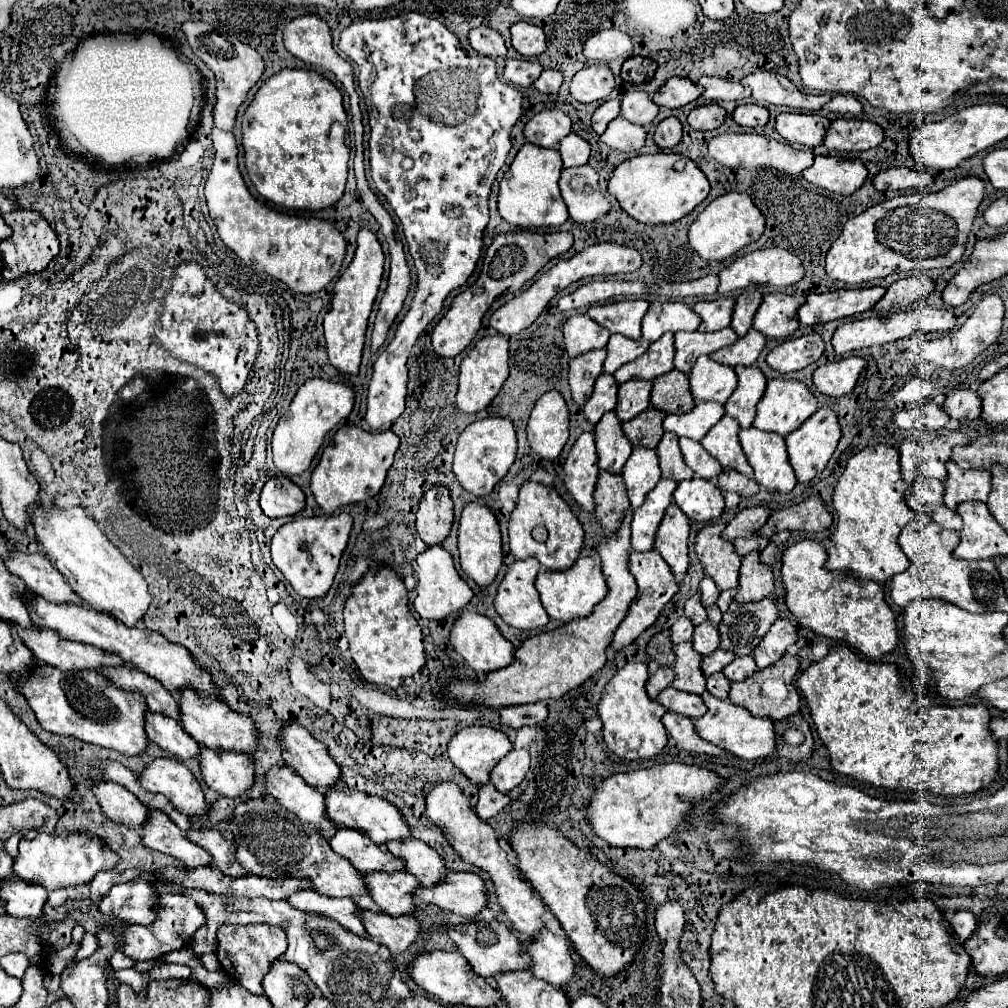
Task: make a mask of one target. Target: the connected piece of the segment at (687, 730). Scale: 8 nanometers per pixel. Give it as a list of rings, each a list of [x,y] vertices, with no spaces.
[[[666,712],[662,716],[662,724],[668,730],[668,734],[676,740],[678,748],[714,748],[714,744],[704,742],[696,730],[690,718],[676,714],[676,712]]]

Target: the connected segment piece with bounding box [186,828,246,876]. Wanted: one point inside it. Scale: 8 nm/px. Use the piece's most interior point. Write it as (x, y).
(219, 845)

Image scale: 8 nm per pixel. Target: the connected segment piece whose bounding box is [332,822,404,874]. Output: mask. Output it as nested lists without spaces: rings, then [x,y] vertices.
[[[334,822],[334,826],[336,826],[336,834],[332,836],[332,850],[336,852],[336,854],[340,854],[340,856],[344,856],[344,858],[348,858],[350,860],[350,864],[356,868],[356,870],[360,870],[362,874],[366,874],[366,872],[396,872],[396,870],[404,870],[404,864],[398,860],[398,858],[392,858],[392,854],[388,854],[388,850],[384,850],[382,846],[376,846],[368,836],[364,836],[364,834],[360,834],[358,830],[352,830],[352,828],[344,828],[344,826],[338,826],[336,822]]]

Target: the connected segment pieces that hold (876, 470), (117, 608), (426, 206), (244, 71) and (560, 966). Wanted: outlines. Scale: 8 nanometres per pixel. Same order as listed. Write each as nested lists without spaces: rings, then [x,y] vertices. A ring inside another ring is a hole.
[[[876,444],[852,456],[832,494],[838,524],[826,548],[828,560],[824,568],[852,574],[858,580],[874,582],[884,582],[904,572],[910,562],[898,546],[898,534],[916,516],[904,502],[908,488],[910,484],[904,484],[900,478],[900,460],[896,448]]]
[[[34,504],[30,508],[32,524],[38,540],[46,550],[46,556],[66,576],[72,590],[94,610],[108,612],[116,620],[134,628],[140,622],[152,602],[146,580],[130,566],[126,556],[100,532],[94,520],[90,520],[84,508],[48,508]]]
[[[418,12],[350,24],[346,30],[342,30],[338,48],[358,66],[358,86],[362,90],[370,118],[368,148],[372,182],[400,218],[410,246],[410,256],[414,258],[418,272],[418,286],[412,306],[400,322],[394,340],[374,362],[374,372],[368,388],[366,422],[372,430],[386,430],[406,408],[406,362],[412,346],[426,330],[426,326],[434,320],[434,316],[442,310],[444,298],[454,288],[464,284],[476,268],[482,250],[482,234],[490,219],[490,186],[512,148],[510,130],[522,114],[522,92],[498,80],[496,62],[492,58],[478,54],[470,56],[460,46],[460,40],[442,22]],[[404,158],[414,160],[414,166],[410,170],[402,168]],[[438,174],[440,192],[426,192],[426,184],[438,178]]]
[[[184,22],[182,24],[182,32],[186,34],[192,52],[216,76],[216,104],[214,104],[214,110],[212,110],[214,126],[220,128],[220,130],[232,130],[232,126],[236,122],[238,106],[244,102],[248,90],[260,80],[260,76],[264,72],[264,60],[262,60],[262,56],[254,48],[236,38],[229,37],[230,42],[228,42],[218,30],[214,30],[206,22]]]
[[[546,928],[526,944],[526,952],[532,958],[530,972],[538,980],[546,980],[552,986],[564,986],[574,976],[574,962],[568,952],[568,940],[560,938]]]

